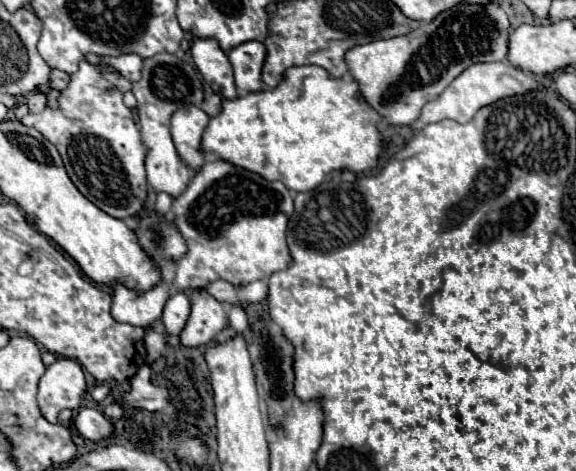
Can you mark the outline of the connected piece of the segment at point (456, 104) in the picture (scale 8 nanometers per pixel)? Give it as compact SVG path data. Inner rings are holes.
M473 63L473 67L467 67L461 75L457 75L457 79L453 79L453 83L437 99L431 99L423 107L421 117L411 125L411 129L421 131L425 125L437 123L441 119L455 119L459 123L467 123L481 107L491 105L503 97L527 93L531 89L537 89L537 81L509 63Z

